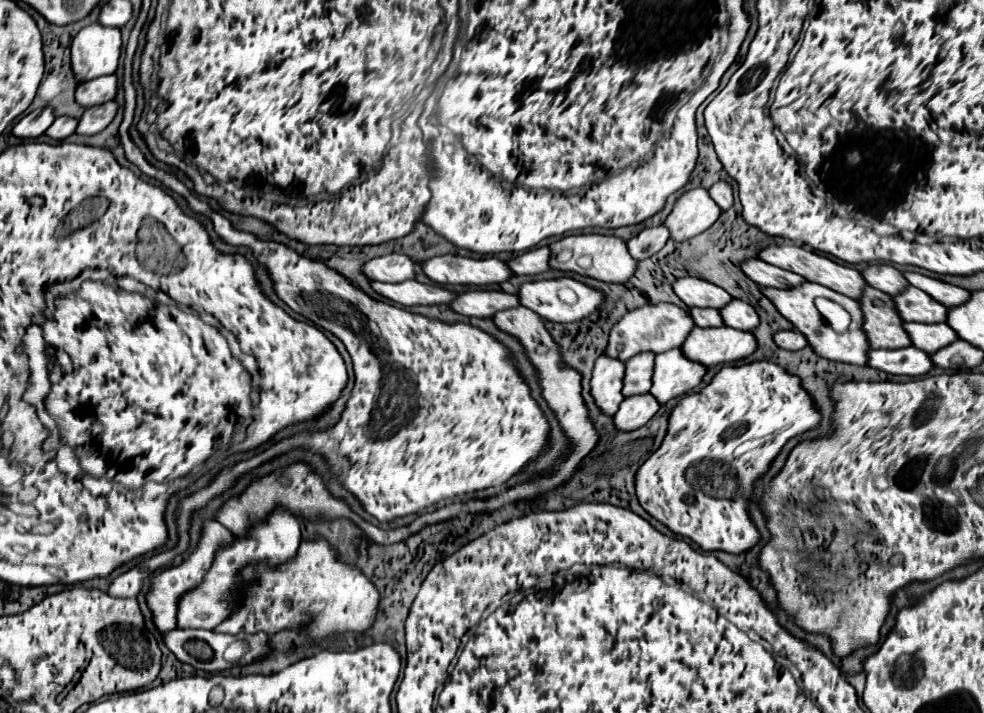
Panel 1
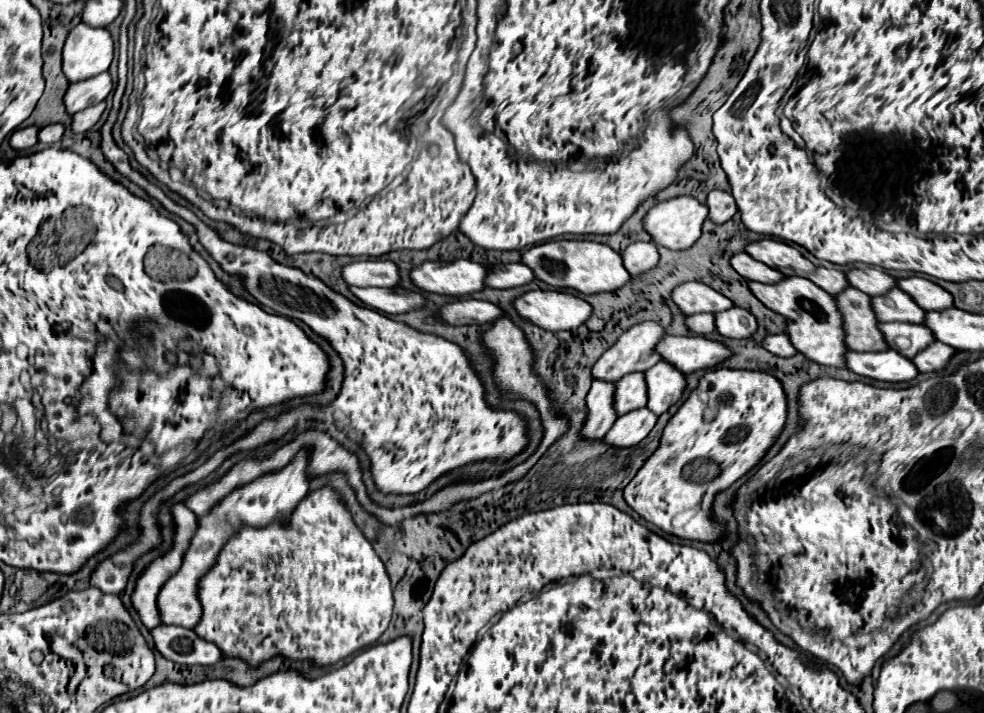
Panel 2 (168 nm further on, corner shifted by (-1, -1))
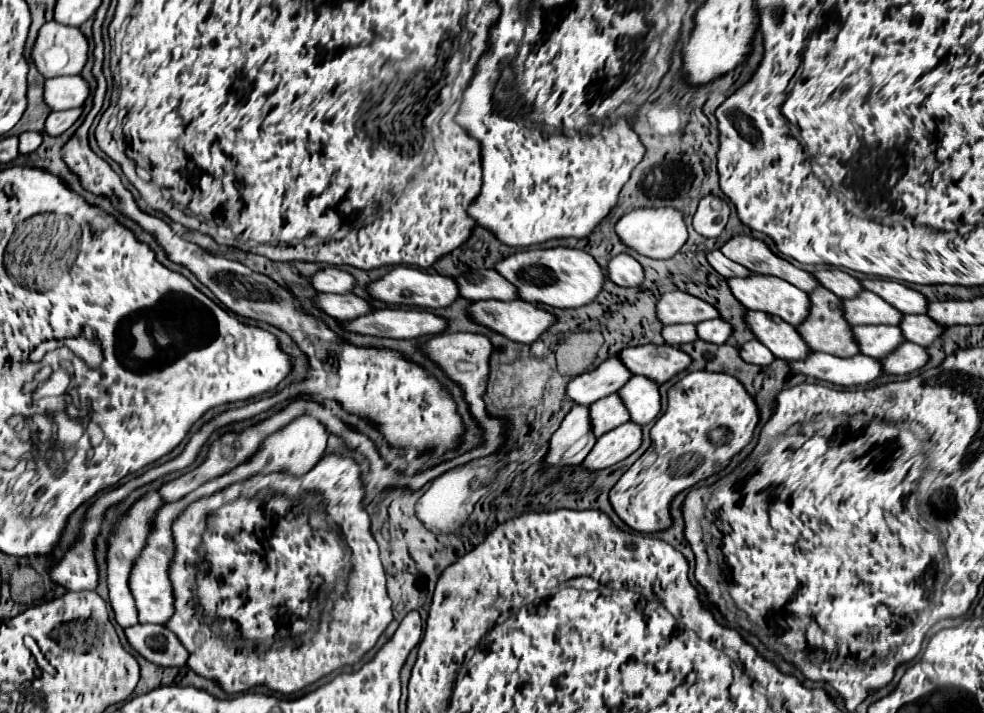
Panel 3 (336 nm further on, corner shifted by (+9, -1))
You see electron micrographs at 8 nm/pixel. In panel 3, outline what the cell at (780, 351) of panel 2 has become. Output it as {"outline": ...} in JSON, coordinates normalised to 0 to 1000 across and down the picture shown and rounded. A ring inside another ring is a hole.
{"outline":[[[764,475],[764,478],[760,478],[752,487],[752,501],[756,506],[760,506],[764,512],[772,512],[772,515],[783,512],[787,506],[787,498],[783,495],[783,489],[778,484],[774,484],[772,478],[768,478],[768,475]]]}

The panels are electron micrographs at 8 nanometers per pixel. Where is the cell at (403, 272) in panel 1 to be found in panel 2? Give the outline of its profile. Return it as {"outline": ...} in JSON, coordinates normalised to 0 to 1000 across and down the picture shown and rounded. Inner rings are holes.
{"outline":[[[374,363],[350,372],[348,391],[360,403],[402,403],[407,386],[400,369],[388,363]]]}

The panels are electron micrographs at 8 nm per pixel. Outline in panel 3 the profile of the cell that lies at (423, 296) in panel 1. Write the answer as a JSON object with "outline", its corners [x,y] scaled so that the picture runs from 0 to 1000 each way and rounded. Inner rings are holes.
{"outline":[[[323,411],[321,425],[327,436],[333,442],[346,447],[346,450],[358,450],[360,445],[372,442],[378,436],[376,422],[360,414],[360,411],[350,411],[350,414],[339,414],[339,411]]]}

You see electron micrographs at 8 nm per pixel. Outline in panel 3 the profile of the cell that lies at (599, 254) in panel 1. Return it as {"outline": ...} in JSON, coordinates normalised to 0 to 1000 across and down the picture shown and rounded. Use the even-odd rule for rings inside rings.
{"outline":[[[579,346],[528,352],[504,369],[502,377],[526,403],[528,419],[537,425],[553,425],[569,433],[591,431],[602,425],[612,408],[614,394],[618,391],[616,380],[604,366],[604,360],[600,360],[600,355]]]}

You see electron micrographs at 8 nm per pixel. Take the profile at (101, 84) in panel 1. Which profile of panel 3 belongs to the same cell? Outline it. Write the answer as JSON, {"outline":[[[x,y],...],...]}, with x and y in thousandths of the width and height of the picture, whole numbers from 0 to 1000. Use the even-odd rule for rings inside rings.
{"outline":[[[55,108],[47,111],[45,142],[53,156],[83,150],[91,133],[91,119],[85,108]]]}

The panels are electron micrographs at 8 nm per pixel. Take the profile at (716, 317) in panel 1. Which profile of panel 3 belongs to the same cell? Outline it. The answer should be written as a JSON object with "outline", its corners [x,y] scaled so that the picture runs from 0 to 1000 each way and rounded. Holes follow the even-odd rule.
{"outline":[[[697,453],[697,456],[677,456],[673,461],[673,473],[679,484],[685,484],[685,487],[691,484],[691,481],[699,481],[699,478],[709,475],[707,456],[701,456],[701,453]]]}

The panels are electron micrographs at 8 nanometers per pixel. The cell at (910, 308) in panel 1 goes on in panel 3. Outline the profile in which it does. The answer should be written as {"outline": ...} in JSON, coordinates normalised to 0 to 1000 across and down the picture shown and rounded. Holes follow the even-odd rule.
{"outline":[[[882,408],[858,422],[858,439],[864,456],[915,456],[919,445],[904,425],[896,422],[896,417]]]}

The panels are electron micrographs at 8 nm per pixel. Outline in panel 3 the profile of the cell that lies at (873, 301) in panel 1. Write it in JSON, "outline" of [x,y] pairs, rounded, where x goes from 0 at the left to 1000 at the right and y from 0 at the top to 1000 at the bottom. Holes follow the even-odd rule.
{"outline":[[[827,405],[823,411],[823,422],[825,422],[825,433],[821,447],[811,459],[811,467],[815,470],[815,475],[823,484],[825,492],[835,492],[835,495],[843,495],[850,501],[866,501],[870,495],[874,495],[872,481],[868,475],[866,467],[866,456],[860,453],[860,445],[856,439],[856,419],[848,417],[848,411],[843,411],[841,405]]]}

